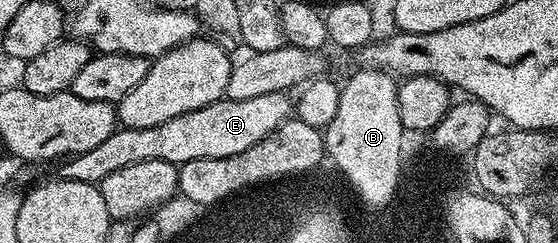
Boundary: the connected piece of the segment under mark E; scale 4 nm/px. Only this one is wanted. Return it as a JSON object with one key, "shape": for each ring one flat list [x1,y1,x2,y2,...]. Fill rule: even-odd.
{"shape":[[283,92,259,94,259,98,242,100,222,98,199,110,179,114,179,118,171,118,171,122,163,122,159,126,118,127,107,138,107,142,99,142,95,150,76,153,68,161,70,164,63,172,64,179,100,185,101,180,107,178,107,174,123,170,123,166,131,166,131,162,158,160,180,166,192,160,243,154,243,150,251,150,251,146,270,136,277,127,290,119,288,116,294,111,295,104,292,99,288,100,289,98]]}

